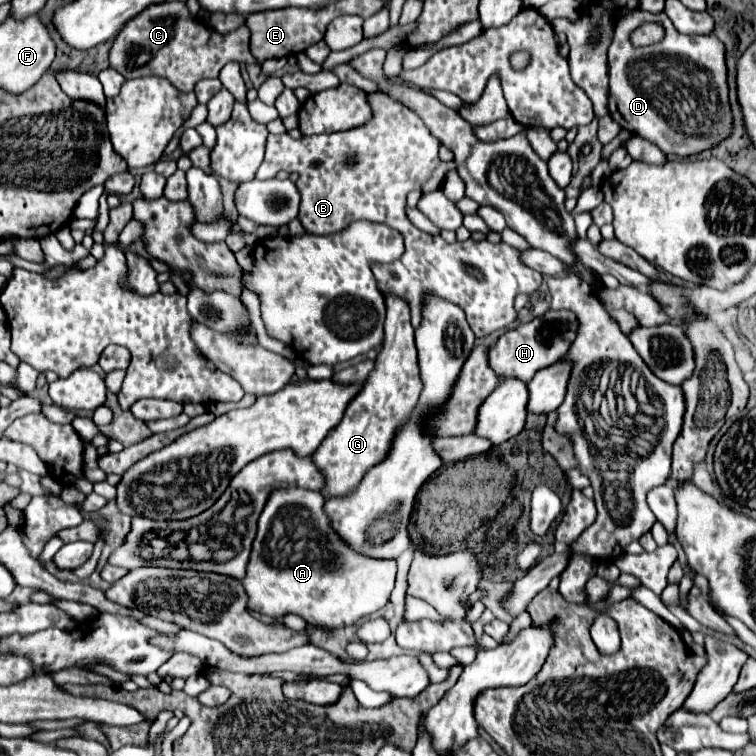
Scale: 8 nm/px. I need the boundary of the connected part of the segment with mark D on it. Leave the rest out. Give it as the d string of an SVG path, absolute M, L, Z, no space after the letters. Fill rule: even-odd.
M634 10L634 14L626 14L626 18L622 18L622 22L618 22L616 26L616 36L613 37L612 44L608 48L608 68L610 68L610 102L608 102L608 108L610 108L610 116L628 132L632 134L638 134L646 140L650 140L652 144L656 144L664 154L674 154L674 156L680 156L680 158L686 158L686 156L694 156L694 154L700 154L704 150L710 150L714 144L722 142L722 138L726 138L726 134L730 134L730 130L734 130L734 120L732 120L732 106L730 106L730 98L728 98L728 68L726 68L726 48L722 46L722 42L718 42L718 38L712 34L712 44L696 44L694 36L688 36L688 34L682 34L674 28L674 24L670 22L670 18L666 18L664 12L660 14L650 14L646 10ZM644 22L664 22L664 28L666 28L666 38L656 44L656 46L646 46L646 48L634 48L630 44L630 32L634 28L638 28L640 24ZM660 68L666 68L664 74L660 74Z

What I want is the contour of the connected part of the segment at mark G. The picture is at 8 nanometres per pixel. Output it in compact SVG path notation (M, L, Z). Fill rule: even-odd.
M386 296L386 326L382 350L374 358L374 370L362 384L362 394L346 406L342 422L330 430L322 446L310 456L324 476L324 498L346 496L356 490L366 470L374 468L390 452L390 442L398 434L398 426L410 418L418 394L422 392L422 378L418 374L418 352L414 346L414 328L410 324L408 304L398 296Z

